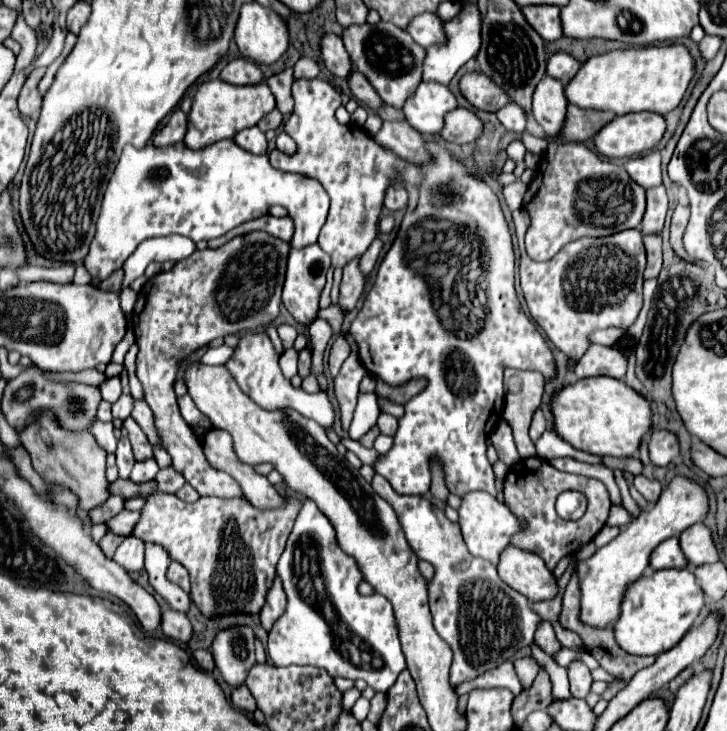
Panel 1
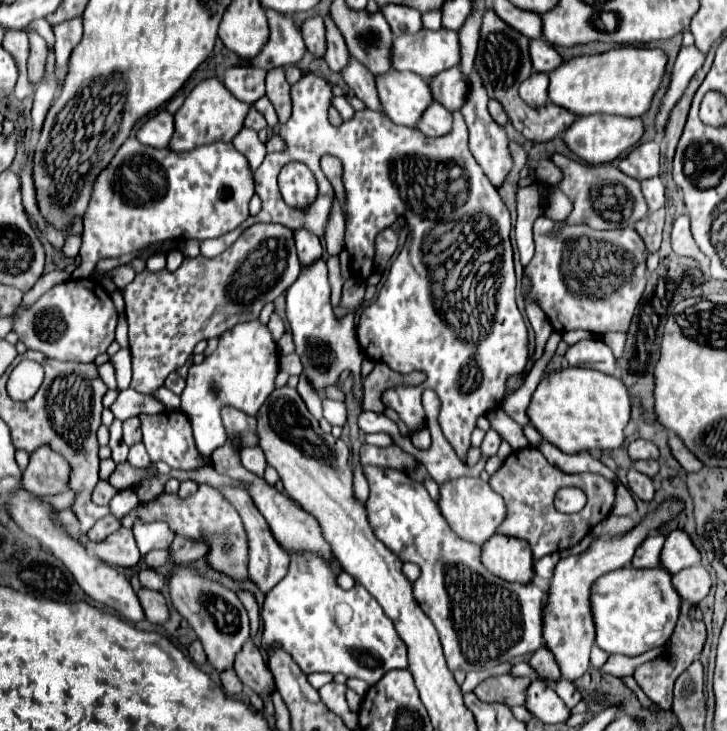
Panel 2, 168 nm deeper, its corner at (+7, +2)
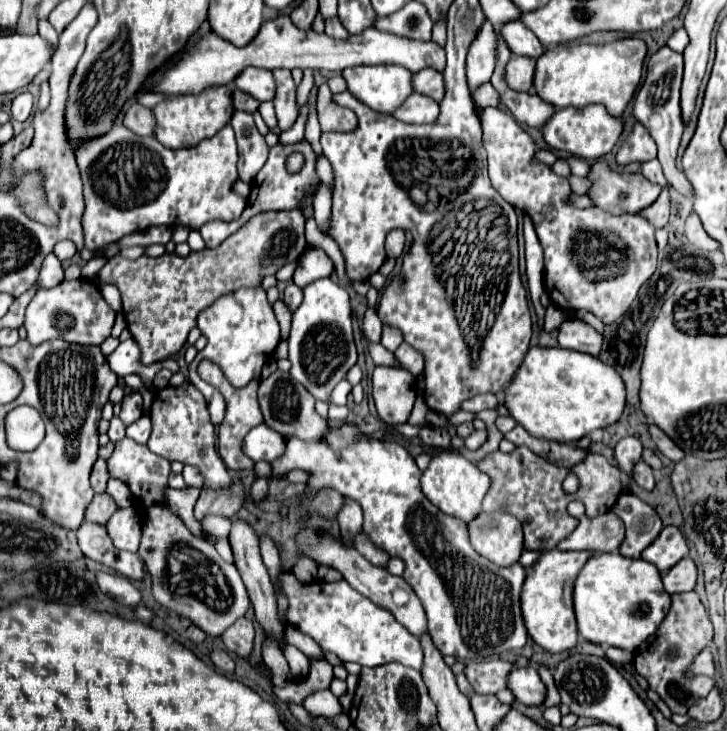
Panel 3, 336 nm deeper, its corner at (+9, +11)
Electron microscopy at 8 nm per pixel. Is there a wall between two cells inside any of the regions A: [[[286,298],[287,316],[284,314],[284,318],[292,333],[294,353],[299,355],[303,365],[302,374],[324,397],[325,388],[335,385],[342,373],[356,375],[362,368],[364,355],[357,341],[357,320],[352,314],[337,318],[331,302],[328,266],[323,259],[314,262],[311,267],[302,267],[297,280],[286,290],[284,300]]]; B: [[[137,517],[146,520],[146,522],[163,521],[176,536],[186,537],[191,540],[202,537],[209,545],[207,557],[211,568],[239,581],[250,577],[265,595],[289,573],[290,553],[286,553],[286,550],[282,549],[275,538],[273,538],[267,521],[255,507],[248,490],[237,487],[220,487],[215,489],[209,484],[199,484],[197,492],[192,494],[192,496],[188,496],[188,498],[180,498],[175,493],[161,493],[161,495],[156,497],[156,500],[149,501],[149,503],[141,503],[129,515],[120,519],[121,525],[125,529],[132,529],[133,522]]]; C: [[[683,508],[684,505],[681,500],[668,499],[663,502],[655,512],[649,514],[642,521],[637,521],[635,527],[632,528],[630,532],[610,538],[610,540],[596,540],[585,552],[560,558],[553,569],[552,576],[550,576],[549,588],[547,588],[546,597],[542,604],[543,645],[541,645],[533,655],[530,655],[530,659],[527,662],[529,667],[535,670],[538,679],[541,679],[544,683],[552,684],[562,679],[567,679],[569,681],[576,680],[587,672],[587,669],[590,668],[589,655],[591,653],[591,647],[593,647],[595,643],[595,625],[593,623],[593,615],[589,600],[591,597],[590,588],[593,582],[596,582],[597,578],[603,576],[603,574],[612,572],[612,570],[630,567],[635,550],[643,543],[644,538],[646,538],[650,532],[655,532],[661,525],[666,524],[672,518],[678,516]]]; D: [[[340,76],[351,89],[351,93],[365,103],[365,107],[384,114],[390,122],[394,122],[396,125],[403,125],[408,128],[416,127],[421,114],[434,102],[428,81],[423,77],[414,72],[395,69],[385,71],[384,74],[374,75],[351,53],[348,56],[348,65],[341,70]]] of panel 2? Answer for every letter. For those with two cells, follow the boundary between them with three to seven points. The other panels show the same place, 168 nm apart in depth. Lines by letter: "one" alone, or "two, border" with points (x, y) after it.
A: one
B: two, border (218, 488), (218, 491), (238, 513), (242, 522), (247, 545), (248, 576)
C: two, border (543, 645), (552, 653), (562, 678)
D: two, border (374, 75), (374, 86), (382, 112)

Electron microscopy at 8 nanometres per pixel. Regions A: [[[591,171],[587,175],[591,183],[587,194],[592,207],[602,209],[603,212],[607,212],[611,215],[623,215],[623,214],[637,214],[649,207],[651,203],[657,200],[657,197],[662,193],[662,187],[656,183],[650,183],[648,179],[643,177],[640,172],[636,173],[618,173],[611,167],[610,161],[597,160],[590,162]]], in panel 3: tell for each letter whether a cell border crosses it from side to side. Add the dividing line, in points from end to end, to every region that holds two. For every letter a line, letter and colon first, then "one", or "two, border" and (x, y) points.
A: one

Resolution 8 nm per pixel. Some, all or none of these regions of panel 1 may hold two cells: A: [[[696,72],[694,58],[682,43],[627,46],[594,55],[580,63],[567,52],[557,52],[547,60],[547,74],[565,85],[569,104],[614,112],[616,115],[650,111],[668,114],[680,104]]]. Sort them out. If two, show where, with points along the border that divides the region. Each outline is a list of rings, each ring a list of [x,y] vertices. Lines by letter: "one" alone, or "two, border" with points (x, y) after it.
A: two, border (582, 63), (573, 78), (565, 85)

